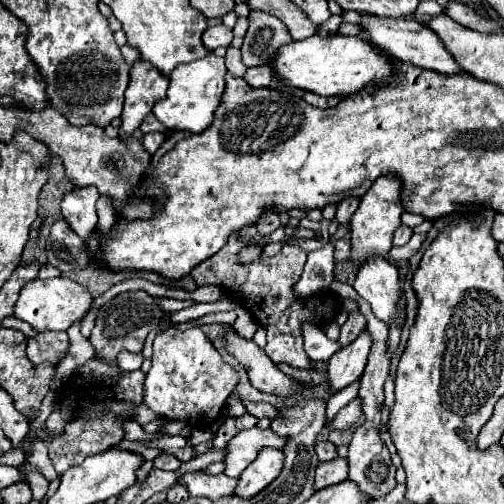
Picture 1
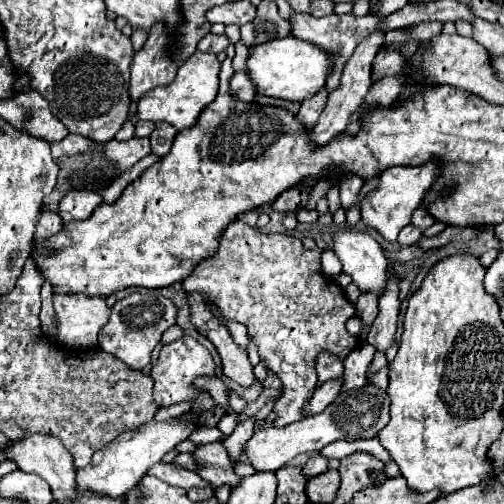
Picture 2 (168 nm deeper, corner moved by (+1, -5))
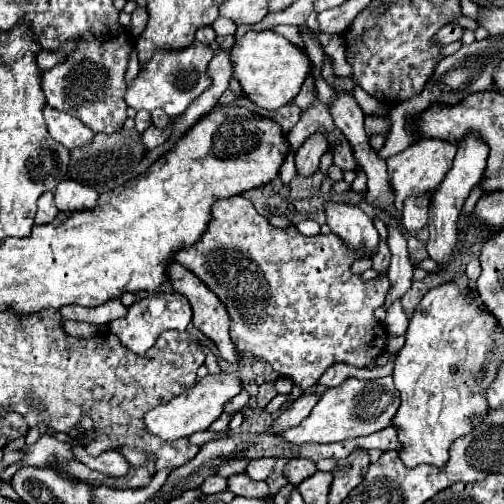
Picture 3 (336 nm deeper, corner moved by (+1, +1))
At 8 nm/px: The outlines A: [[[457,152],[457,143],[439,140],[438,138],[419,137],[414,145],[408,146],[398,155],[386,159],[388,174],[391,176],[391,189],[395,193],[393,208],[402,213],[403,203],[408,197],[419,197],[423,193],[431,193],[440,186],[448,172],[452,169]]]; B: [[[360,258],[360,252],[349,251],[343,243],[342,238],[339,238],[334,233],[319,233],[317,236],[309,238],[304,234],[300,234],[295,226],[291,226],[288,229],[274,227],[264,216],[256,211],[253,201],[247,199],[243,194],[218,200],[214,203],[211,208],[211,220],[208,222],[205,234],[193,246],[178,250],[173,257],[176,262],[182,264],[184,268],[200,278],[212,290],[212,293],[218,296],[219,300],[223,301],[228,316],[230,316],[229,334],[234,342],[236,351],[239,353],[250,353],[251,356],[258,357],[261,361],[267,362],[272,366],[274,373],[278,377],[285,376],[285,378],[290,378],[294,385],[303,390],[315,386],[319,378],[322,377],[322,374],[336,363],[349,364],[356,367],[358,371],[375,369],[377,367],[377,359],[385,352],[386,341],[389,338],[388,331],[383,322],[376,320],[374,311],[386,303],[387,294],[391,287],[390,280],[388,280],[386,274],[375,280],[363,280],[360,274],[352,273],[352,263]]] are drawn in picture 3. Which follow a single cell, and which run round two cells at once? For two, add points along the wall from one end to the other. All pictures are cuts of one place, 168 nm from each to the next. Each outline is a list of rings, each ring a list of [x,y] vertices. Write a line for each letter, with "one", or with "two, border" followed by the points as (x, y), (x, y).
A: one
B: one

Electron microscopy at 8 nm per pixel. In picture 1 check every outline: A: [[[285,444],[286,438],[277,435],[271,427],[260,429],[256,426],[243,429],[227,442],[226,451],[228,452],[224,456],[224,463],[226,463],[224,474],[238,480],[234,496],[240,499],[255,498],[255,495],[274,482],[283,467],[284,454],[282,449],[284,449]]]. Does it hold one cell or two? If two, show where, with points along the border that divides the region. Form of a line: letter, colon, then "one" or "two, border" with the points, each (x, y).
A: two, border (281, 450), (270, 446), (264, 448), (240, 473), (238, 479)

